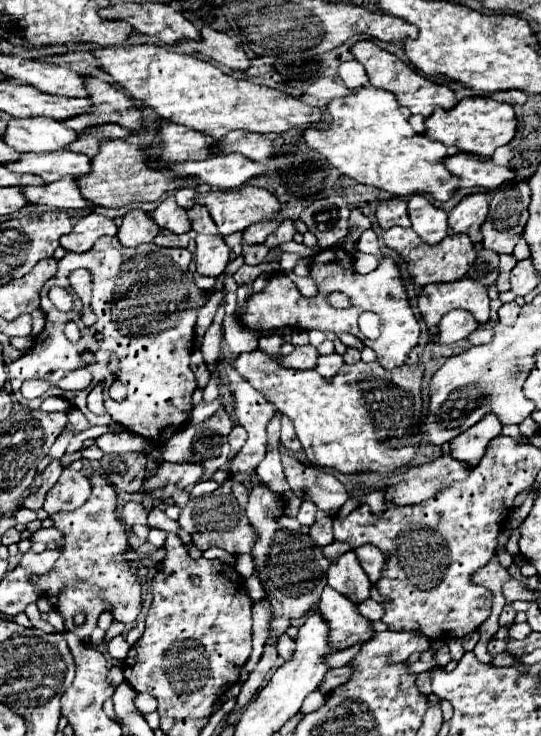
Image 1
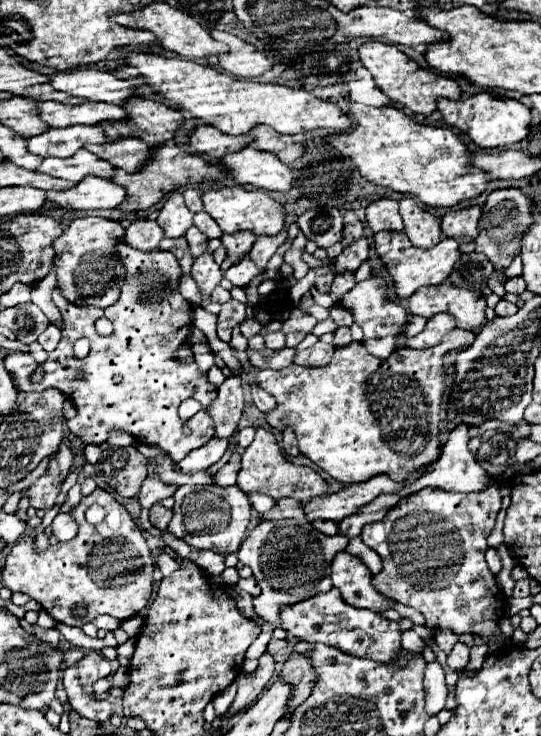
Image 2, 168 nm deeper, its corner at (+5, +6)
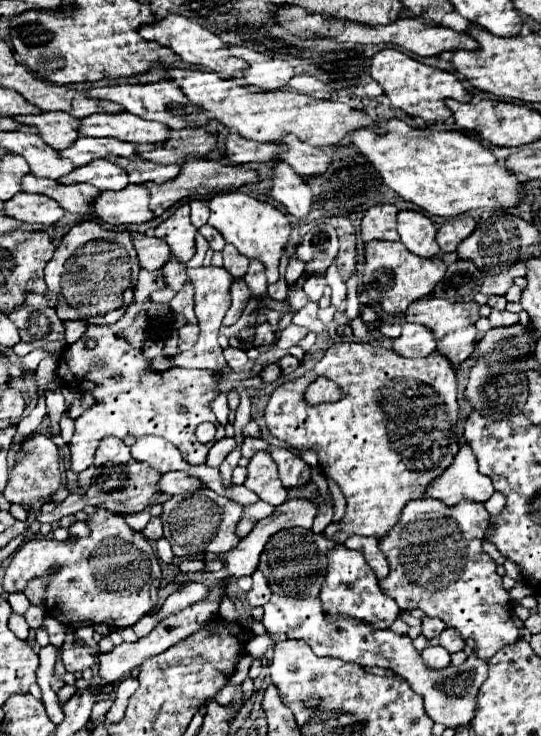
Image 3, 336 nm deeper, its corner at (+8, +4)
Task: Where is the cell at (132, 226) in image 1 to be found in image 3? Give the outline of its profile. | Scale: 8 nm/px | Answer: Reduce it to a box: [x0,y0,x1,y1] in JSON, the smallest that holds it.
[134,236,172,272]

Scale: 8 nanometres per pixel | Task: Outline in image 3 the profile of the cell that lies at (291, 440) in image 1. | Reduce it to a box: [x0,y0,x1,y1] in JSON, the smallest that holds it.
[270,446,310,488]

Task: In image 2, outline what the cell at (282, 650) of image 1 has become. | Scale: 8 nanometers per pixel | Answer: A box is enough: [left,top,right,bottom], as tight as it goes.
[281,652,315,712]

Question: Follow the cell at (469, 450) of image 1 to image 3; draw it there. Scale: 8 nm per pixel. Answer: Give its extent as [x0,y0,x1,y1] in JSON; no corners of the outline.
[428,444,494,506]

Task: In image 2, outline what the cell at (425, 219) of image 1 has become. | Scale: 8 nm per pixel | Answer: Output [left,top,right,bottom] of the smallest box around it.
[399,198,441,248]

